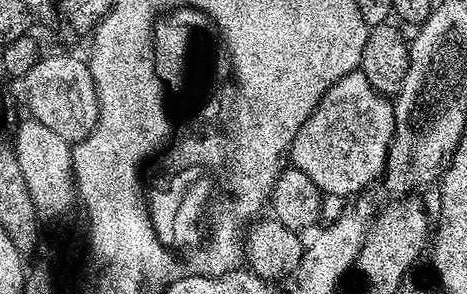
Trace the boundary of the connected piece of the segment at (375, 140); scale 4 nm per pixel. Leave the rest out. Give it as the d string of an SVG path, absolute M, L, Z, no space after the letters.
M361 71L352 72L315 106L311 117L292 140L287 156L290 165L313 180L322 194L353 196L385 175L389 143L395 130L394 101L377 92Z

